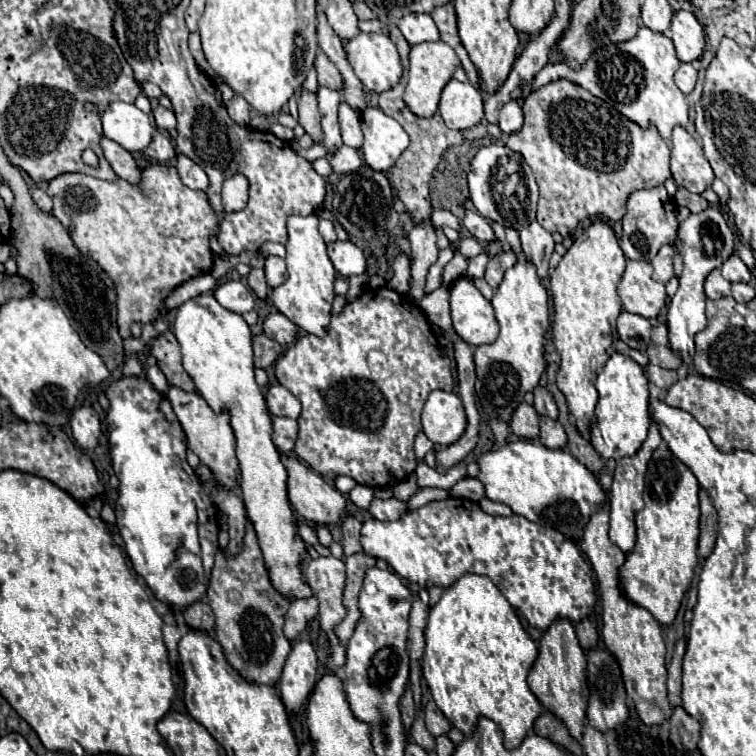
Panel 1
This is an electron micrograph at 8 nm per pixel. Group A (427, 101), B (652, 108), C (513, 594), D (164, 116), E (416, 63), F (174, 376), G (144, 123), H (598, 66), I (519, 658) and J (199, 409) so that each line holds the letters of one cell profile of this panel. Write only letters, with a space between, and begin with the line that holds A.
A E
B H
C
D
F
G
I
J

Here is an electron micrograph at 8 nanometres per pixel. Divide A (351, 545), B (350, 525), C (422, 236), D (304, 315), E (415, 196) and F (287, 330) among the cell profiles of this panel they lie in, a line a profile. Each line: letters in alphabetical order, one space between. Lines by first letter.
A B
C
D
E
F

